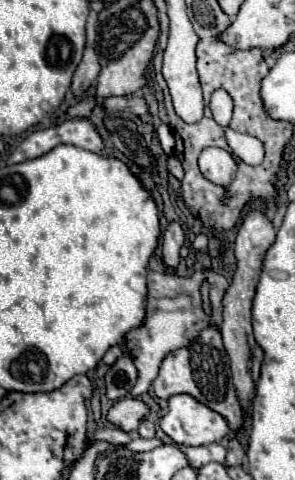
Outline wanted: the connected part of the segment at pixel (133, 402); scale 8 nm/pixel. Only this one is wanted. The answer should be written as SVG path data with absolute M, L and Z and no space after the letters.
M120 399L116 401L106 415L106 421L112 423L114 427L126 431L126 433L134 433L136 427L140 425L140 419L144 419L148 415L148 407L146 403L142 403L140 399Z

